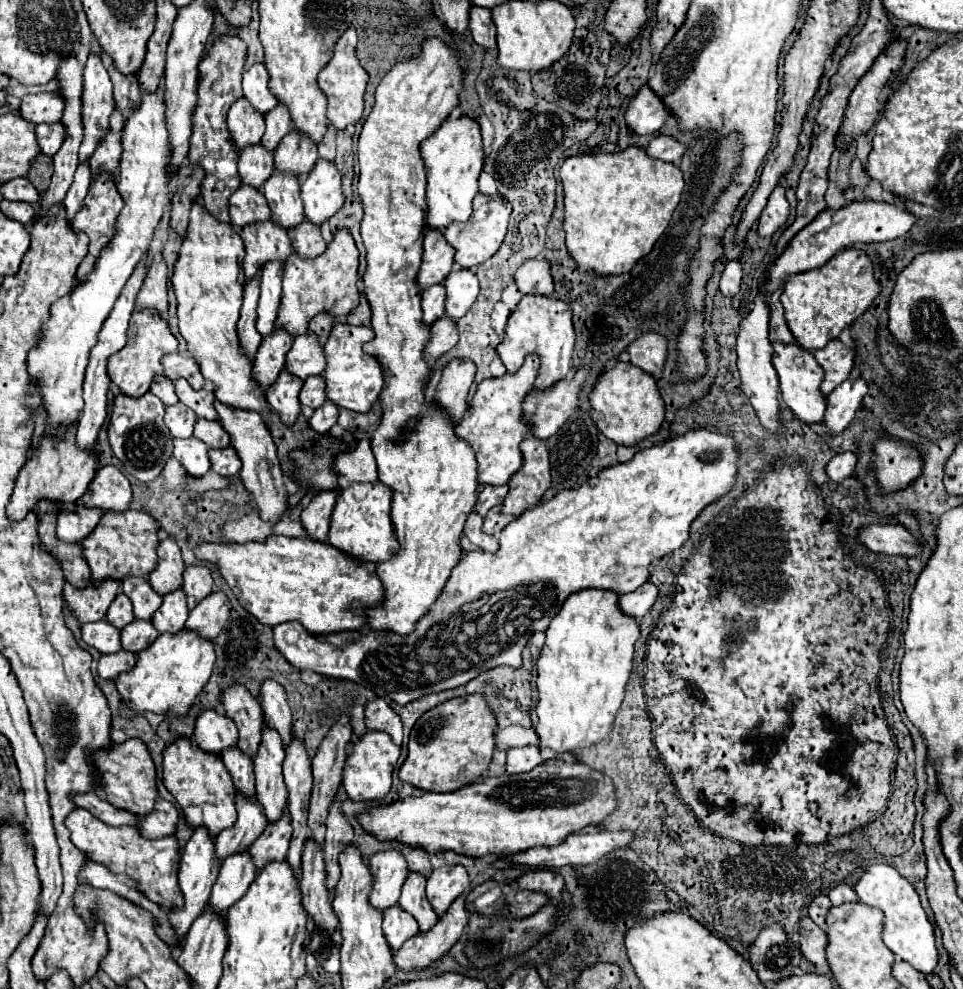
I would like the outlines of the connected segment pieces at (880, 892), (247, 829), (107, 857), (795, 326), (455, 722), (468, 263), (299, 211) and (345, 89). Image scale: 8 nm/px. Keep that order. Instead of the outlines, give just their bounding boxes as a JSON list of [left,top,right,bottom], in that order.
[[854,863,938,973],[216,793,268,861],[66,791,182,911],[782,249,880,351],[398,693,498,793],[442,193,512,267],[264,171,304,229],[318,29,368,131]]

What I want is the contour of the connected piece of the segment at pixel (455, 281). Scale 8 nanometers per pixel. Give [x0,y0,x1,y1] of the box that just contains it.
[444,269,480,319]

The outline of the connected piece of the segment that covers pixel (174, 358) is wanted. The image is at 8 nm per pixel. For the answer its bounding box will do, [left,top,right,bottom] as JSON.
[162,353,204,389]

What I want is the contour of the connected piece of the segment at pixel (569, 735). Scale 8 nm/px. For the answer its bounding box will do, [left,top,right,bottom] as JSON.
[536,581,658,753]

